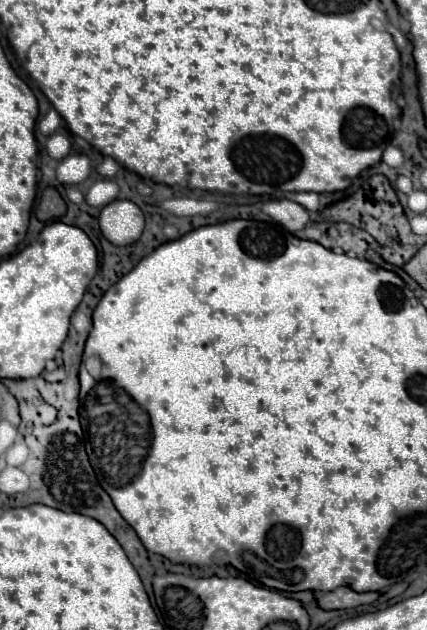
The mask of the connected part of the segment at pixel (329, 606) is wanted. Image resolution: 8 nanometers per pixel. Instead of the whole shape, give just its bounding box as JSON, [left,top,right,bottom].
[317,587,379,611]

